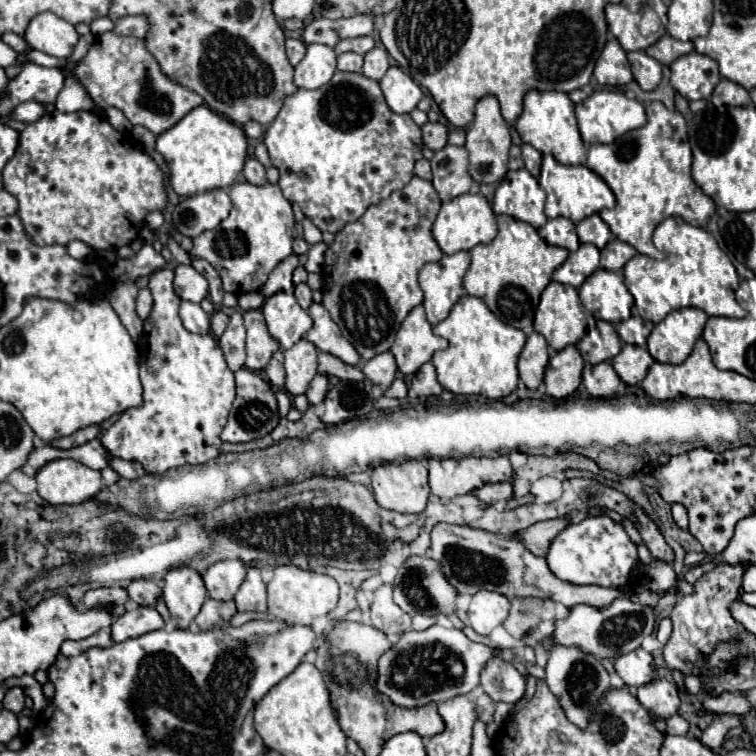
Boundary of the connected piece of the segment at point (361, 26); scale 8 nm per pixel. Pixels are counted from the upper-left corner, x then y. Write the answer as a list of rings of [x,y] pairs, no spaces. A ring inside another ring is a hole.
[[[352,16],[342,20],[326,20],[318,18],[304,28],[304,42],[306,44],[326,44],[336,46],[340,40],[368,36],[374,30],[372,16]]]

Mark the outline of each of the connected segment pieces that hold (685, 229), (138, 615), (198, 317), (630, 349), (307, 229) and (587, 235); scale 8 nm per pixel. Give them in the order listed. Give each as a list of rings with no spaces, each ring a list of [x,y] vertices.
[[[672,216],[658,224],[654,240],[658,250],[666,250],[666,258],[654,260],[650,256],[634,256],[624,266],[626,288],[634,298],[634,313],[654,324],[668,312],[686,306],[700,308],[708,316],[746,316],[746,310],[742,310],[735,298],[739,275],[710,232]]]
[[[138,606],[136,610],[130,610],[122,614],[120,618],[114,620],[112,624],[112,640],[114,642],[124,642],[128,638],[138,638],[146,632],[154,632],[164,628],[162,616],[156,612],[156,608],[142,608]]]
[[[182,302],[180,304],[180,318],[186,330],[194,334],[210,334],[210,316],[200,308],[200,304],[194,302]]]
[[[624,344],[620,354],[612,358],[612,366],[614,366],[616,374],[628,386],[640,384],[652,362],[654,362],[654,358],[648,354],[648,350],[644,350],[640,346],[632,346],[632,344]]]
[[[308,218],[302,222],[302,228],[304,228],[304,240],[308,244],[318,244],[322,240],[322,232]]]
[[[598,214],[588,216],[582,222],[578,222],[576,232],[578,232],[580,242],[590,242],[590,244],[594,244],[598,248],[604,248],[606,242],[612,238],[610,228],[606,226],[606,222]]]

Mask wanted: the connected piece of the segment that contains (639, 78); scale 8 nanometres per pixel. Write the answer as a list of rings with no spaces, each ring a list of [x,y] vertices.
[[[630,52],[628,62],[634,74],[634,80],[640,84],[642,90],[654,90],[662,80],[662,66],[646,56],[646,52]]]

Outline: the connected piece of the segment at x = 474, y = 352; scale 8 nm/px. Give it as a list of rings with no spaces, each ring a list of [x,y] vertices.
[[[462,296],[454,304],[450,316],[438,322],[432,332],[450,342],[446,350],[432,356],[442,388],[452,394],[480,394],[490,400],[500,400],[514,392],[518,384],[516,360],[526,342],[526,334],[496,318],[482,298]]]

